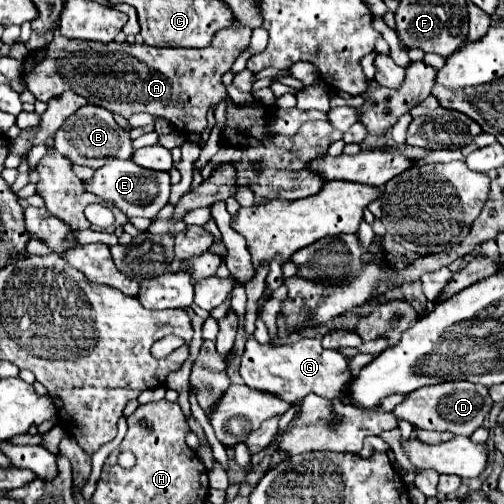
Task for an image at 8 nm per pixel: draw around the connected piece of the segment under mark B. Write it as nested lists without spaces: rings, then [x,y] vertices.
[[[96,105],[82,107],[76,115],[72,115],[58,131],[56,131],[56,151],[68,157],[74,165],[84,165],[90,169],[100,169],[110,159],[132,159],[134,147],[130,135],[116,125],[112,113],[100,109]]]

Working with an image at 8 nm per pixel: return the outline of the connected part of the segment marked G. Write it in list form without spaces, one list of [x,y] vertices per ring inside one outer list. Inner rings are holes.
[[[250,337],[246,341],[246,351],[242,355],[240,373],[248,387],[274,393],[290,403],[300,403],[308,393],[352,403],[352,399],[348,397],[348,385],[352,379],[350,359],[342,357],[340,351],[324,349],[320,339],[300,339],[292,345],[272,347],[260,345],[254,337]]]

